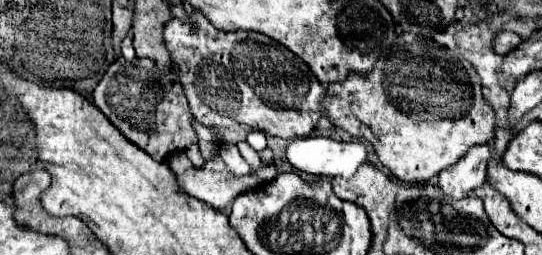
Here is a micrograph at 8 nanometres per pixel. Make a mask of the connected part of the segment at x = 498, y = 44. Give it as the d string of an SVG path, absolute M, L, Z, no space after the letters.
M500 31L500 33L496 35L494 43L492 43L492 49L494 49L496 53L500 53L500 55L506 55L506 53L512 51L514 47L518 47L520 41L522 41L520 35L516 35L516 33L512 33L512 31Z

